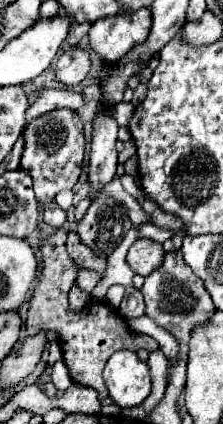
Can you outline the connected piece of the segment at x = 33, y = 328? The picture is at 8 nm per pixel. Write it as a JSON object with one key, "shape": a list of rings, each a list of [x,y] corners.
{"shape":[[[58,228],[54,230],[52,236],[48,236],[46,240],[40,242],[40,252],[42,252],[42,272],[38,278],[38,284],[32,290],[32,298],[30,298],[30,308],[28,308],[28,318],[26,318],[26,332],[28,336],[38,334],[40,330],[44,330],[44,324],[48,330],[54,330],[58,334],[60,340],[60,348],[62,348],[62,360],[68,368],[68,374],[72,378],[72,382],[82,384],[82,386],[90,386],[98,392],[98,400],[104,402],[104,380],[102,380],[102,370],[108,362],[108,358],[118,352],[118,350],[156,350],[158,342],[146,334],[134,334],[124,316],[120,314],[118,308],[112,308],[110,304],[106,304],[104,300],[96,302],[92,300],[88,306],[84,306],[82,310],[72,310],[68,304],[68,292],[74,286],[80,266],[68,256],[66,252],[66,244],[64,244],[64,236],[66,230]]]}

